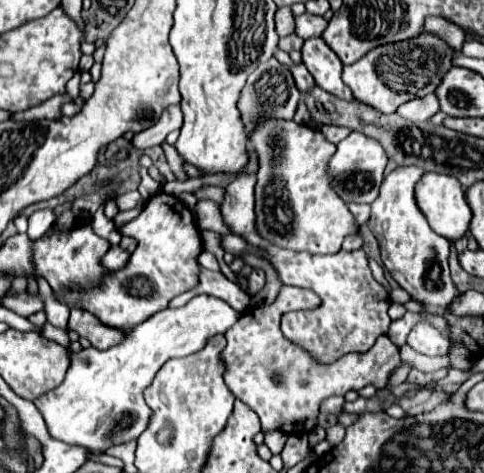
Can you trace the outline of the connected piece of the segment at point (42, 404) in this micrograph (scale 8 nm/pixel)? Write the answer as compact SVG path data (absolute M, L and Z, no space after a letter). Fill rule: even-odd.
M199 294L181 308L167 308L153 314L149 320L125 334L125 340L107 350L91 346L81 352L73 352L69 348L71 340L67 330L47 322L43 326L43 336L61 342L69 350L71 366L65 380L51 392L37 398L35 406L45 416L49 432L55 440L101 452L113 444L133 440L149 426L151 410L143 400L143 390L151 384L157 370L169 358L181 358L201 350L207 338L223 334L237 322L237 318L239 314L227 302L215 296Z

